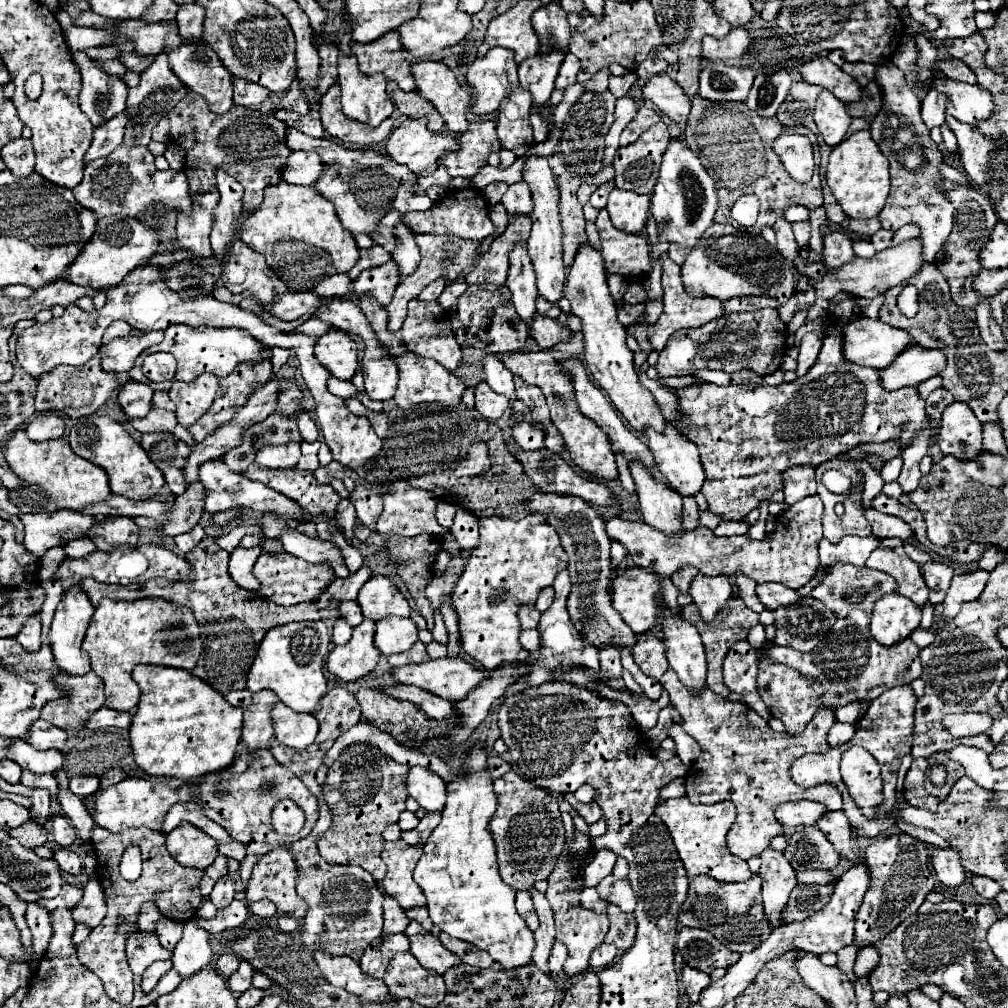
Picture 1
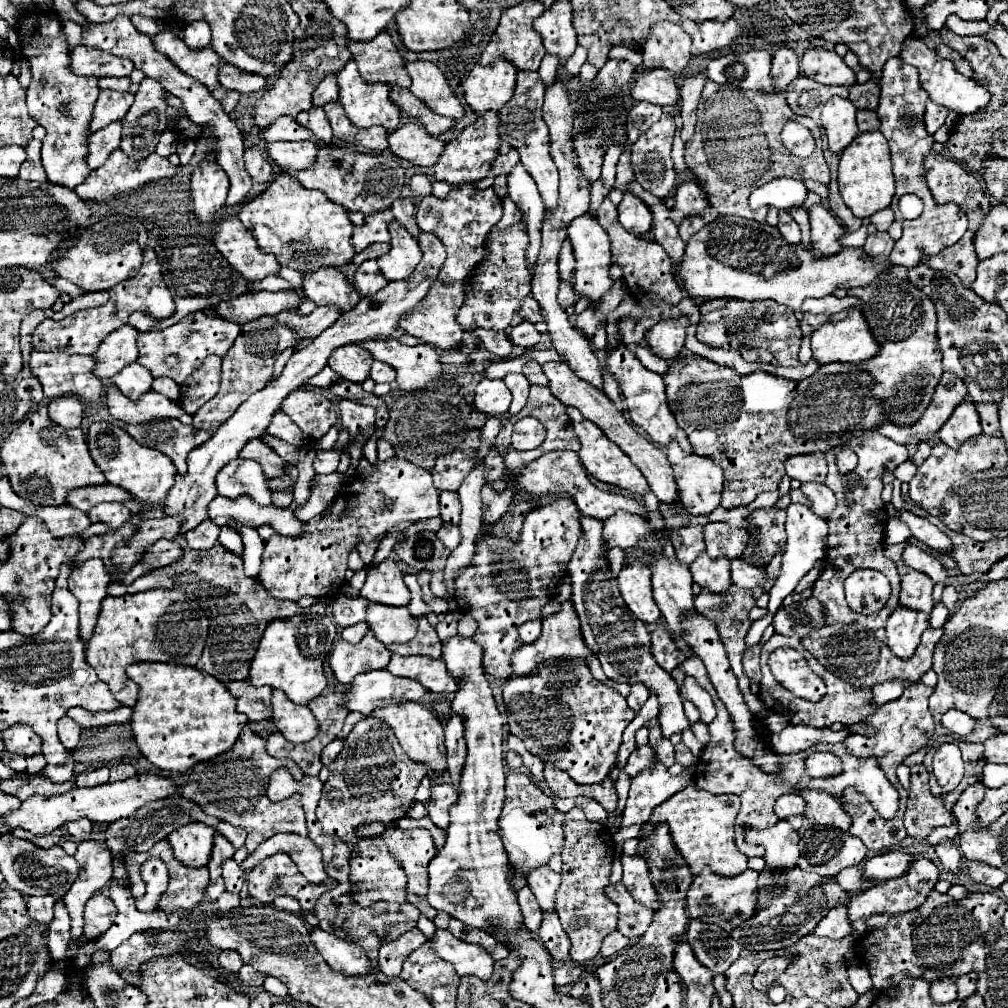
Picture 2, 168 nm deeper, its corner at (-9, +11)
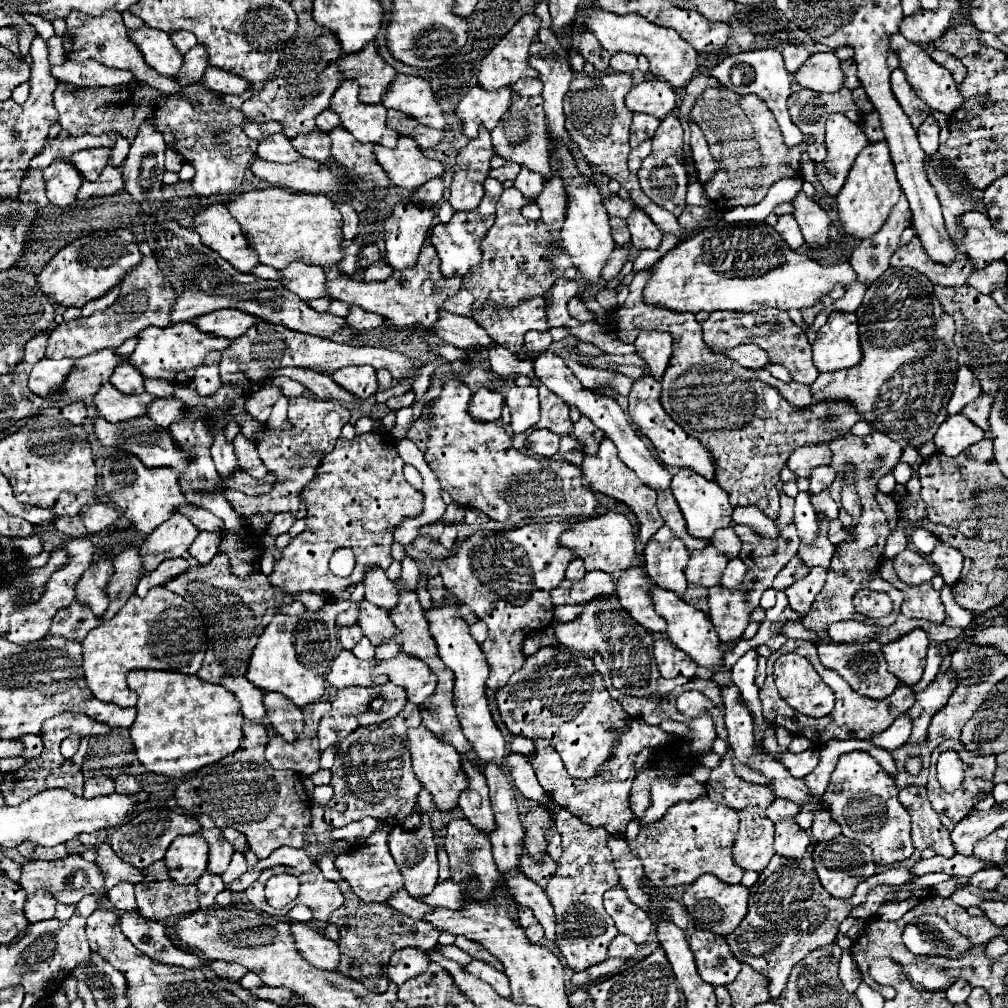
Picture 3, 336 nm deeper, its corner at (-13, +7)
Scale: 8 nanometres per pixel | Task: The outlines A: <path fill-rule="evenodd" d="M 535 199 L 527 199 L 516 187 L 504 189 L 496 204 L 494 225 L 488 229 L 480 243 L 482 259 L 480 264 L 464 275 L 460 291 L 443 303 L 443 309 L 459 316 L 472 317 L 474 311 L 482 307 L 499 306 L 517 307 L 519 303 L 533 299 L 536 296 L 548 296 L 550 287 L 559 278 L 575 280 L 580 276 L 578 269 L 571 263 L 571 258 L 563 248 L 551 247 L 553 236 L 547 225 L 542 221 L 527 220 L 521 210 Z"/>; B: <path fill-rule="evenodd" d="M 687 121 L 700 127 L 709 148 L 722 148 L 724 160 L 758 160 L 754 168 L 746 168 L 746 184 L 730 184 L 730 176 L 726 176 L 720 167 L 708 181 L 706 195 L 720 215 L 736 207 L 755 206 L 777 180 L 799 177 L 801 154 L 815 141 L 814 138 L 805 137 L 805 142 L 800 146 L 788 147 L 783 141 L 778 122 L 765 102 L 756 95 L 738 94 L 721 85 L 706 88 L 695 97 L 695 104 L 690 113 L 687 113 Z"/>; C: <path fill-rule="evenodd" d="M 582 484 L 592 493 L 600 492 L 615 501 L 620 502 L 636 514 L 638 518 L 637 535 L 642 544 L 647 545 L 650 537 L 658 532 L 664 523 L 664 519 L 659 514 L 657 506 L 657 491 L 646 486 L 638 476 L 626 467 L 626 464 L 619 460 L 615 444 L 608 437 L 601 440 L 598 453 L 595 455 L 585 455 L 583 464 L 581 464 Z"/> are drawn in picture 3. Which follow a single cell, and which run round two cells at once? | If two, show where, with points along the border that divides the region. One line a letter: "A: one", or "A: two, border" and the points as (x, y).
A: one
B: one
C: one

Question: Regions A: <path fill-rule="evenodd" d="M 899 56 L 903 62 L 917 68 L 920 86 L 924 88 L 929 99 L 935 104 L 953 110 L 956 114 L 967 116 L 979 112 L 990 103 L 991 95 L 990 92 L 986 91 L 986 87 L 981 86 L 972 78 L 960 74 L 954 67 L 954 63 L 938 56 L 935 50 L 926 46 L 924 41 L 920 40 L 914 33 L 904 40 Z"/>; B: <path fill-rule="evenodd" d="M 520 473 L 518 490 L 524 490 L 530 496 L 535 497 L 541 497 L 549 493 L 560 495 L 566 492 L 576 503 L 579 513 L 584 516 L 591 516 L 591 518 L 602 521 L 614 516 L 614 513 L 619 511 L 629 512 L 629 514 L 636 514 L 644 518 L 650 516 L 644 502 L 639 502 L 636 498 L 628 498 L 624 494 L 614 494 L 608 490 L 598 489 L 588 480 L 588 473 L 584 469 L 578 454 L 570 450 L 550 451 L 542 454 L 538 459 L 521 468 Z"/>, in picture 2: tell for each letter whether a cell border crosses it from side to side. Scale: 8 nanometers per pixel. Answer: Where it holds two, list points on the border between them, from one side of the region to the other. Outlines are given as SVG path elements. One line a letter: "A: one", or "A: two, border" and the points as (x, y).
A: one
B: one

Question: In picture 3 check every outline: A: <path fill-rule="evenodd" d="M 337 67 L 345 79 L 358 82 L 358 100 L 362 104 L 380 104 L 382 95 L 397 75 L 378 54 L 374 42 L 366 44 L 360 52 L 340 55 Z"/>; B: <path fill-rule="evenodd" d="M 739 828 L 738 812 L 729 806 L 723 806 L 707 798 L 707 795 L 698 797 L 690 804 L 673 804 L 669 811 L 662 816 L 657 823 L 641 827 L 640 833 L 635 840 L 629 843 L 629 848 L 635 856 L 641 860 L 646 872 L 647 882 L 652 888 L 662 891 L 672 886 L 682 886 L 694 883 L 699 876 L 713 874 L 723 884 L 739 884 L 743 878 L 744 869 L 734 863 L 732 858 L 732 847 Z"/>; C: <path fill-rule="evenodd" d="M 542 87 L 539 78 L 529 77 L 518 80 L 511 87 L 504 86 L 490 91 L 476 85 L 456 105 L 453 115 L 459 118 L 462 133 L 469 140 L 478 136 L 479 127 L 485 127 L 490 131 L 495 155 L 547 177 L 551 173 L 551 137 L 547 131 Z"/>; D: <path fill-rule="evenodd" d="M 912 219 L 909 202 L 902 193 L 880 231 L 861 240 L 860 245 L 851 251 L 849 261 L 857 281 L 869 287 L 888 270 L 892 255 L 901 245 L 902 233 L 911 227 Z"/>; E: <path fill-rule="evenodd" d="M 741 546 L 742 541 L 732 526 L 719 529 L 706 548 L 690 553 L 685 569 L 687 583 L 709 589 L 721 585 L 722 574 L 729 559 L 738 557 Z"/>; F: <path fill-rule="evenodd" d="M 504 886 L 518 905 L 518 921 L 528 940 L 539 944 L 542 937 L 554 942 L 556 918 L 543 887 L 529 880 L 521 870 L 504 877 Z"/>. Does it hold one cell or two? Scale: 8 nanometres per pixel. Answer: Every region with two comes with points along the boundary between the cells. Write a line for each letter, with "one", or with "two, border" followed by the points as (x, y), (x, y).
A: one
B: one
C: two, border (511, 87), (509, 106), (490, 131)
D: one
E: two, border (710, 541), (711, 545), (728, 559)
F: two, border (519, 907), (525, 906), (530, 910), (545, 935)

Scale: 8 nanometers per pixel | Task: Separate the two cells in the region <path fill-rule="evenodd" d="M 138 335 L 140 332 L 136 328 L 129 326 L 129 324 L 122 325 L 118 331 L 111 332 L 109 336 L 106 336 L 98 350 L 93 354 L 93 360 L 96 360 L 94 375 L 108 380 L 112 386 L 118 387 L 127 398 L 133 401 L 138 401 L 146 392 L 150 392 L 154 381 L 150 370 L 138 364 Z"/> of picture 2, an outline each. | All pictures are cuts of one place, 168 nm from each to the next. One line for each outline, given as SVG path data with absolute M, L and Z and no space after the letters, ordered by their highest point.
M125 324L106 336L93 354L93 360L96 360L94 375L109 381L124 367L136 362L139 356L138 335L140 332L136 328Z
M138 361L124 367L122 371L109 380L112 386L118 387L127 398L133 401L138 401L146 392L150 392L153 381L154 377L150 370L142 367Z

